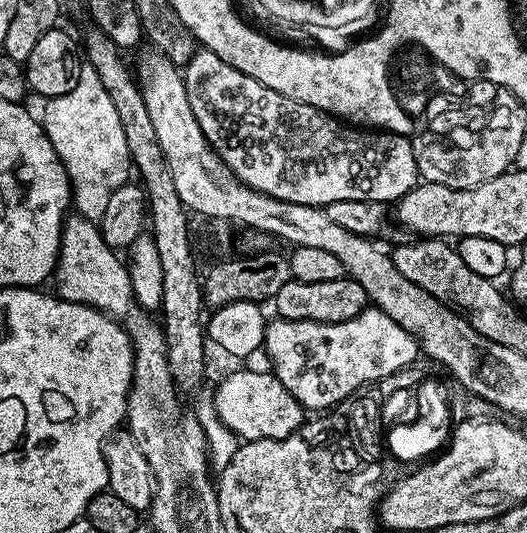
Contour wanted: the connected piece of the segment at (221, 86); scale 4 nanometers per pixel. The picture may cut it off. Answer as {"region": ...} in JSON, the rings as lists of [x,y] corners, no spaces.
{"region":[[[205,47],[184,66],[184,80],[200,131],[249,189],[288,203],[325,207],[340,199],[397,203],[419,184],[414,141],[401,132],[367,131],[343,123],[264,87]]]}

